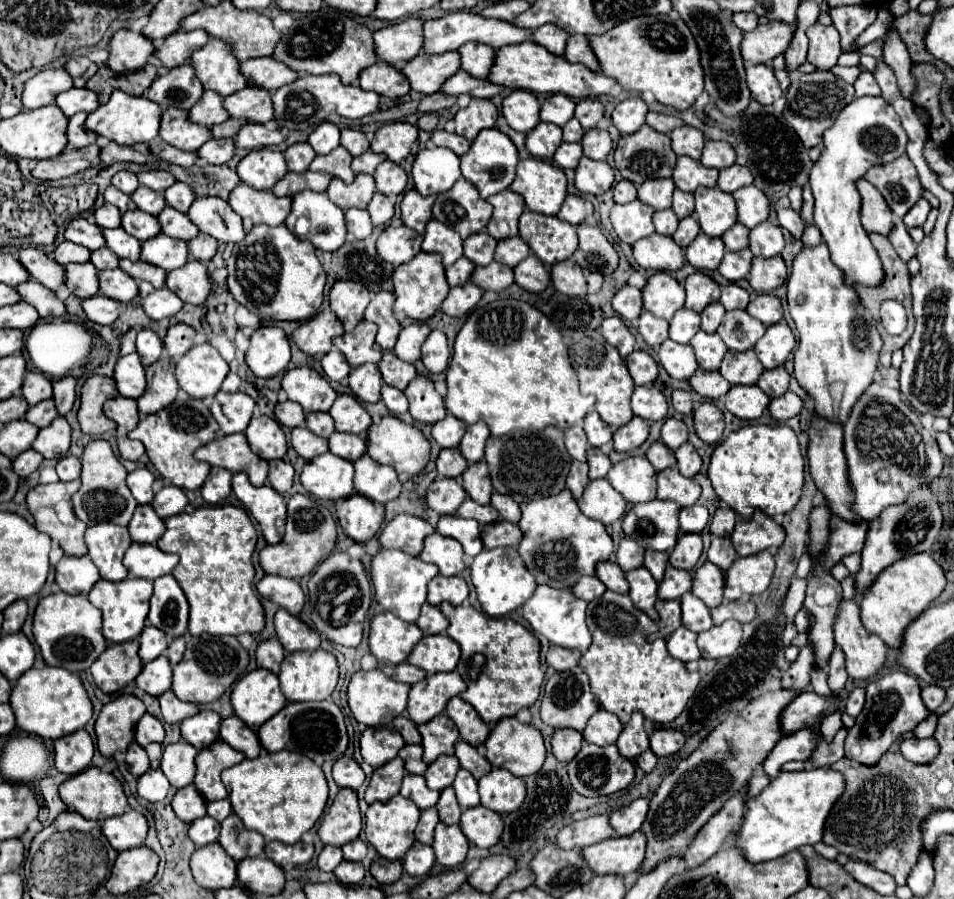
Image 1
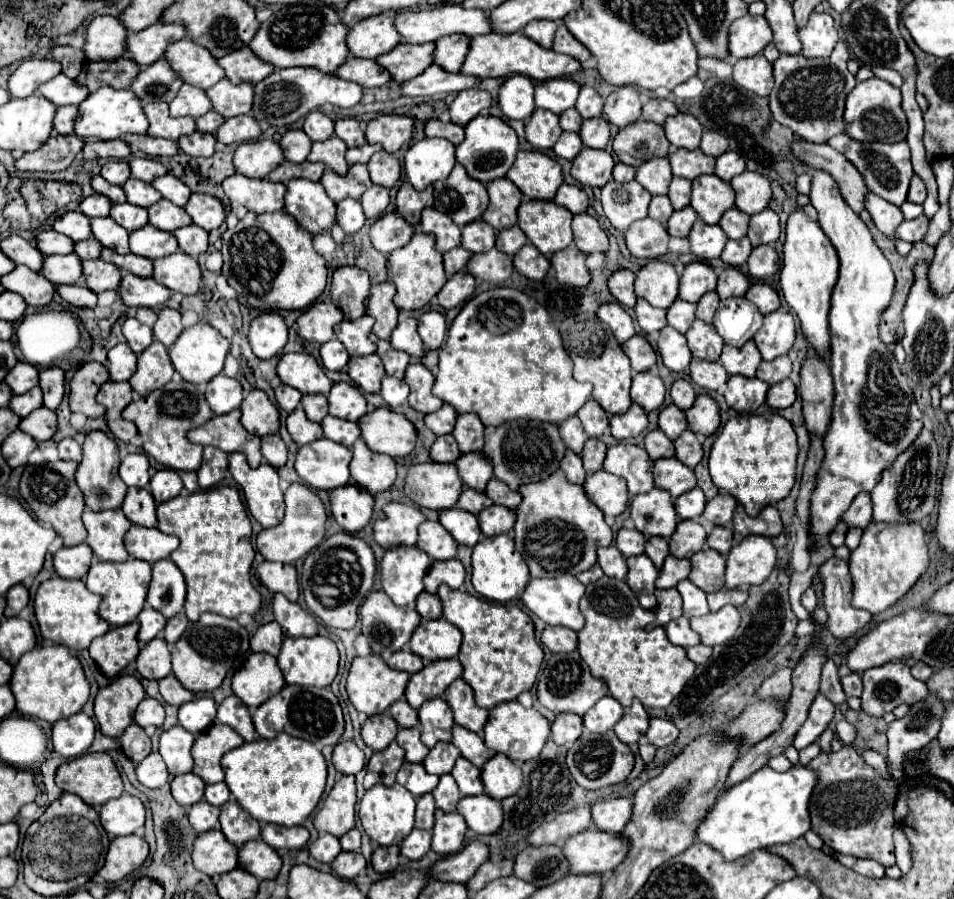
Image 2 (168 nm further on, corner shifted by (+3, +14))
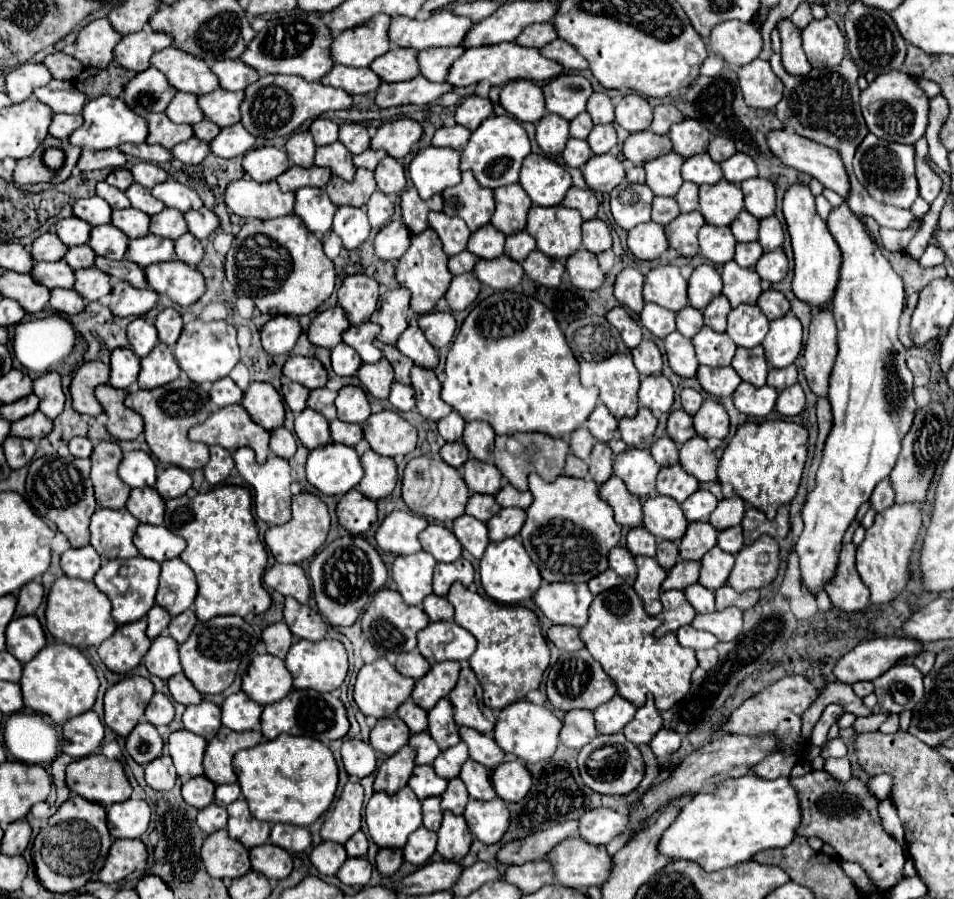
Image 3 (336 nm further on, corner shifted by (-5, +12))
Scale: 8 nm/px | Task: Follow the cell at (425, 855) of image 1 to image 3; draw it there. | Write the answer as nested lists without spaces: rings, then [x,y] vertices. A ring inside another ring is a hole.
[[[420,826],[416,832],[412,832],[408,836],[408,842],[404,846],[404,860],[410,862],[410,864],[416,864],[416,866],[422,866],[430,860],[430,856],[434,854],[436,850],[436,840],[438,840],[438,834],[432,832],[432,830],[426,830],[424,826]]]

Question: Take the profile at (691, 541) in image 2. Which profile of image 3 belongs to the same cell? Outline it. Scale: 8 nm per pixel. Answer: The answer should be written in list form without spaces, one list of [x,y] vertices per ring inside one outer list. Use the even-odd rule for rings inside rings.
[[[692,522],[680,542],[682,560],[702,560],[702,556],[716,546],[716,530],[708,522]]]

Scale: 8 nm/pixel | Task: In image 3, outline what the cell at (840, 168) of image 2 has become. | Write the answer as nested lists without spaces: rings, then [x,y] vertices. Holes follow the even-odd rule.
[[[770,130],[768,132],[768,148],[772,150],[772,154],[776,158],[780,158],[782,164],[786,164],[790,168],[796,168],[796,170],[800,170],[804,174],[810,174],[812,178],[820,180],[824,184],[824,188],[830,188],[840,196],[848,194],[848,186],[850,186],[848,182],[850,180],[848,180],[846,168],[844,168],[844,164],[842,164],[836,150],[832,150],[828,146],[822,146],[822,144],[816,144],[816,142],[812,142],[808,138],[802,138],[802,136],[794,134],[794,132],[788,134],[786,130]]]

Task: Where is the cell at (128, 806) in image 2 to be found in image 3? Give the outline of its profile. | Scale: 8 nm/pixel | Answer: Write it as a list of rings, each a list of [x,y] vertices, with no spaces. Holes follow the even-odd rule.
[[[124,800],[108,808],[112,838],[140,838],[150,824],[150,806],[144,800]]]

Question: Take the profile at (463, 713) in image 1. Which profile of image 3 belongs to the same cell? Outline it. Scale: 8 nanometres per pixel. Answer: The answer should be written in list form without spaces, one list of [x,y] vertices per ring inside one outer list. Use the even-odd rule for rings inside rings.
[[[462,662],[460,678],[450,692],[450,702],[454,706],[454,720],[458,726],[468,726],[484,734],[494,730],[496,716],[490,708],[484,706],[480,682],[476,674],[472,674],[468,662]]]

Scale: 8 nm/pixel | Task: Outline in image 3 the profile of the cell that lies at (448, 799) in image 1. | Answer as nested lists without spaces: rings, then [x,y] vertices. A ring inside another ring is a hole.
[[[452,778],[448,782],[446,792],[442,794],[442,810],[450,810],[454,814],[462,814],[468,804],[468,792],[464,790],[464,782],[460,778]]]

